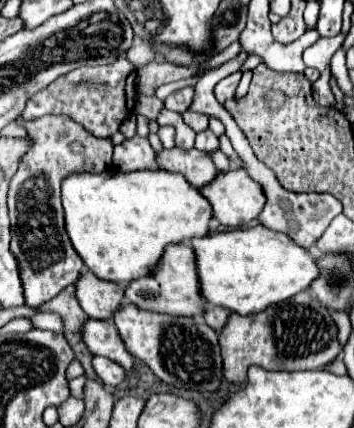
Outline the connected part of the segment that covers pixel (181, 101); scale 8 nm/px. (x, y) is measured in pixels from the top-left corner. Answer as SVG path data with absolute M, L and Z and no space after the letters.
M184 88L184 90L180 90L180 92L170 94L164 102L166 102L166 108L168 108L168 110L174 110L174 112L178 112L178 114L184 114L184 112L190 108L192 100L194 100L194 90L192 90L192 88Z

